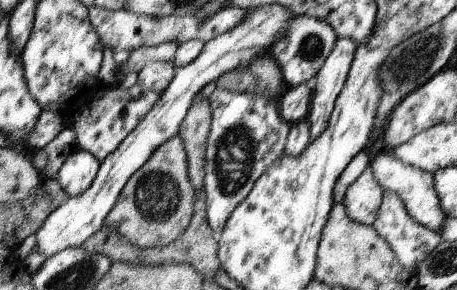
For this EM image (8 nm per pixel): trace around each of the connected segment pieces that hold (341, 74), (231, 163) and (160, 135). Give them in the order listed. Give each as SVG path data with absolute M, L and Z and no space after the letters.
M338 38L329 58L313 79L312 100L307 120L310 123L310 136L314 140L318 140L318 136L322 136L328 126L335 100L344 88L356 50L354 40Z
M220 86L209 98L214 104L214 136L210 136L210 172L206 172L206 219L214 236L225 231L233 212L249 198L250 191L257 184L257 180L273 167L285 155L285 146L288 142L291 126L288 121L282 120L278 114L278 106L272 98L249 92L238 92L222 89Z
M282 4L248 9L246 18L238 26L234 26L232 30L224 34L218 34L216 38L205 43L204 50L193 63L184 68L176 68L176 74L168 88L161 93L157 106L146 115L136 130L112 155L101 161L101 168L97 178L94 179L93 186L88 191L82 192L80 196L69 197L66 204L56 208L35 232L36 245L33 250L51 257L68 247L80 248L94 235L101 232L102 227L105 226L105 219L116 206L121 192L132 176L153 158L158 147L168 143L179 134L185 116L202 88L208 83L217 81L226 72L246 68L258 56L270 52L278 40L284 40L289 35L290 23L293 20L294 12L290 12L290 8Z

